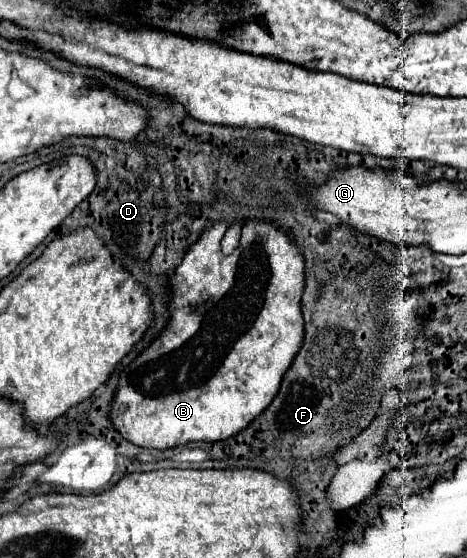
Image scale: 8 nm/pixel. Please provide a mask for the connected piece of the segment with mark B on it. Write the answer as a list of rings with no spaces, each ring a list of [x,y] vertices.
[[[258,221],[258,223],[246,223],[240,235],[240,245],[238,249],[224,257],[220,251],[220,239],[226,233],[226,223],[214,223],[210,229],[206,229],[200,237],[200,241],[196,245],[192,245],[188,249],[188,253],[184,255],[182,263],[176,267],[174,275],[170,277],[170,293],[172,293],[172,305],[170,305],[170,319],[168,325],[164,327],[164,331],[156,337],[156,341],[152,341],[142,353],[140,357],[136,357],[122,373],[118,379],[118,391],[112,399],[110,405],[110,421],[114,423],[114,427],[120,431],[120,435],[138,445],[138,447],[148,447],[148,449],[172,449],[178,445],[188,445],[188,443],[200,443],[200,441],[222,441],[228,439],[232,435],[238,435],[242,429],[246,429],[274,399],[274,395],[278,393],[280,381],[284,377],[284,373],[288,371],[294,355],[298,353],[298,349],[302,347],[302,339],[304,339],[304,323],[302,323],[302,313],[300,313],[300,297],[304,291],[304,275],[302,275],[302,255],[298,253],[298,249],[294,247],[294,243],[288,239],[286,233],[278,231],[274,225],[266,223],[266,221]]]

